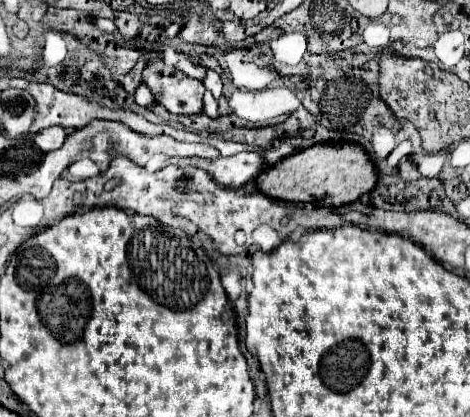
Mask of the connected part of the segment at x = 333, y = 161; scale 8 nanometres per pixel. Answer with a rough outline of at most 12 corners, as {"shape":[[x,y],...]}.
{"shape":[[317,143],[257,179],[273,199],[339,207],[377,187],[357,143]]}

